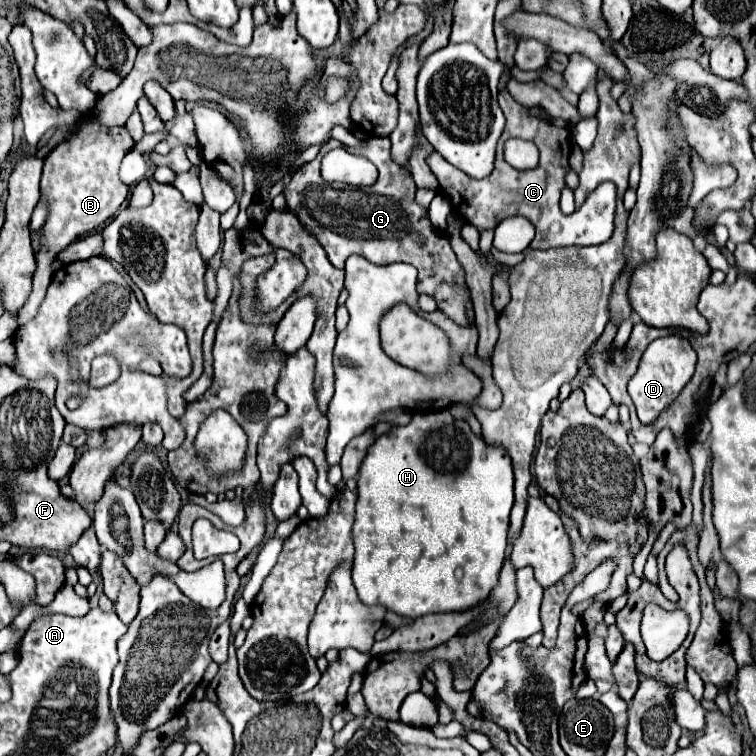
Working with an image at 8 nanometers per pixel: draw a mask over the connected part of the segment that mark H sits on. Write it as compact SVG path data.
M447 409L439 413L415 413L411 423L405 427L391 427L385 435L381 435L369 449L359 467L357 479L357 507L355 507L355 525L353 525L353 543L355 543L355 563L353 563L353 585L357 595L367 605L383 605L403 617L423 617L427 613L447 613L447 611L465 611L467 607L475 607L489 597L489 591L497 585L499 569L506 559L505 550L508 545L510 512L514 503L514 475L511 471L511 459L501 449L489 447L489 455L485 453L487 445L483 439L477 439L469 429L469 423L455 419Z

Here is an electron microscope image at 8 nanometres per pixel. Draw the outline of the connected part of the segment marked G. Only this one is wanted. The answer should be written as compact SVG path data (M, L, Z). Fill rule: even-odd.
M369 137L369 141L363 141L361 147L345 147L350 152L367 157L379 169L377 183L361 189L349 185L331 185L321 179L321 157L337 147L344 146L339 141L325 143L315 161L301 165L293 173L291 183L285 189L287 207L297 215L303 227L319 239L335 267L343 269L345 259L353 253L377 265L409 263L419 271L417 293L431 295L437 301L437 307L455 323L463 327L473 325L473 319L467 317L469 287L465 283L465 269L457 261L449 237L431 225L427 207L415 201L415 181L391 159L389 139Z

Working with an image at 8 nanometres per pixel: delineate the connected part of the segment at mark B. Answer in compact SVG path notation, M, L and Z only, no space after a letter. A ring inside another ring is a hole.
M87 115L77 121L75 131L65 143L59 143L47 157L41 177L41 193L49 203L49 217L41 229L39 251L35 253L37 269L33 275L33 289L27 297L27 303L19 311L19 323L27 323L37 313L39 303L45 297L45 291L53 277L53 261L59 251L63 251L77 237L97 231L105 225L123 201L129 195L129 187L119 179L119 167L123 157L133 151L135 141L129 135L127 127L107 127L95 119L95 115Z

